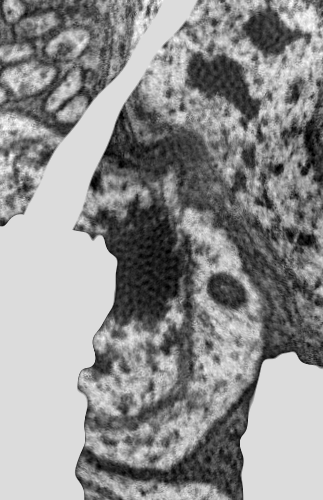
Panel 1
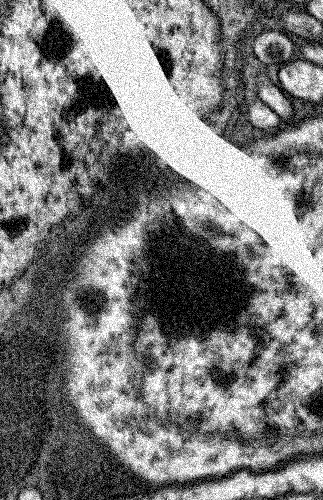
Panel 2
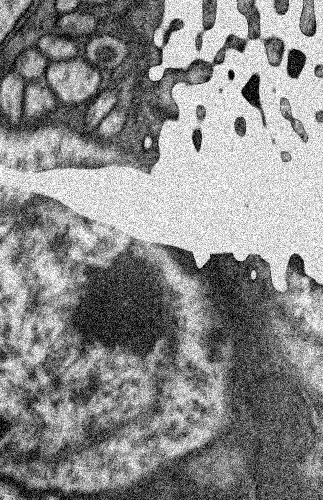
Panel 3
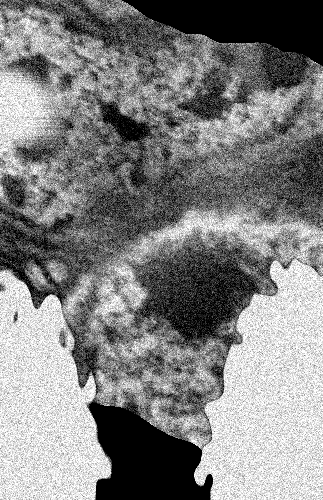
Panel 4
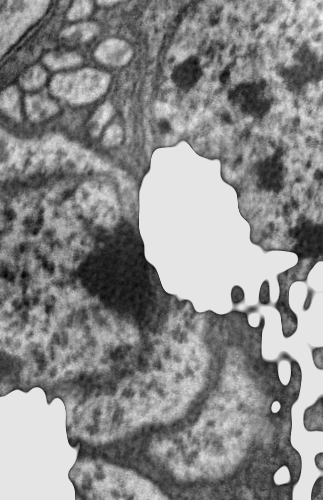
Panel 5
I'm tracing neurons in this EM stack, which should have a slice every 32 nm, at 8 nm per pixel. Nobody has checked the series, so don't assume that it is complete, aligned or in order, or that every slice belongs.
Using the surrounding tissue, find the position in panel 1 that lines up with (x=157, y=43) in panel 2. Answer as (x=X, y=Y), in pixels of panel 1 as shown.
(x=204, y=50)

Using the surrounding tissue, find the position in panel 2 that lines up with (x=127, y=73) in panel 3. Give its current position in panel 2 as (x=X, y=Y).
(x=252, y=70)

